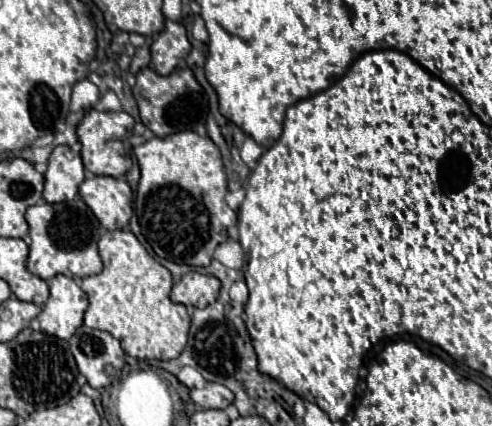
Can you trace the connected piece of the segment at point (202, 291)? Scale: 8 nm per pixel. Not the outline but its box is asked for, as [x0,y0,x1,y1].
[171,271,219,309]

